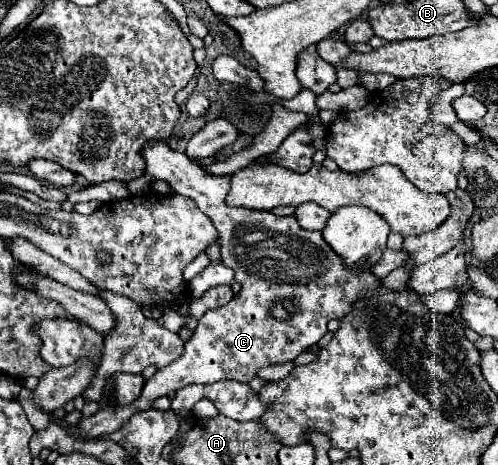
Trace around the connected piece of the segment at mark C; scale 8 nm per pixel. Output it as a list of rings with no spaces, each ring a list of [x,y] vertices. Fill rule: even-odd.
[[[152,141],[152,145],[144,145],[144,161],[146,161],[146,173],[142,177],[138,177],[127,184],[128,191],[132,195],[140,195],[147,193],[150,187],[150,181],[156,179],[164,179],[170,183],[170,187],[196,201],[198,209],[204,211],[212,223],[216,225],[218,233],[220,233],[220,249],[222,249],[222,261],[224,265],[228,265],[230,269],[234,269],[236,273],[236,281],[242,285],[242,291],[238,295],[234,295],[234,299],[228,305],[222,305],[220,309],[212,309],[208,311],[200,321],[198,327],[194,331],[194,335],[190,337],[190,341],[186,341],[184,345],[184,355],[174,361],[172,365],[166,365],[164,369],[158,369],[156,375],[144,383],[142,395],[128,407],[100,407],[94,415],[90,417],[82,417],[74,427],[66,429],[68,435],[88,441],[88,439],[96,439],[100,435],[108,435],[116,429],[122,429],[122,425],[136,413],[136,411],[146,411],[152,401],[156,397],[168,395],[176,389],[194,385],[194,383],[216,383],[222,379],[234,379],[240,383],[248,383],[250,379],[256,377],[260,367],[268,367],[268,365],[278,365],[278,363],[286,363],[286,361],[294,361],[302,351],[306,351],[310,345],[316,345],[324,335],[326,335],[326,325],[330,319],[342,319],[350,309],[352,309],[352,301],[356,301],[358,297],[364,297],[368,289],[374,289],[376,285],[380,285],[380,279],[366,269],[364,273],[358,273],[356,269],[344,269],[342,259],[328,249],[326,241],[322,239],[320,231],[306,231],[302,229],[294,217],[276,217],[270,211],[254,211],[254,209],[232,209],[224,203],[224,195],[230,189],[230,177],[214,177],[204,173],[204,169],[194,163],[178,151],[172,151],[168,147],[168,141]],[[286,297],[294,297],[298,303],[298,311],[292,313],[290,321],[278,321],[270,315],[270,303],[282,303]]]

